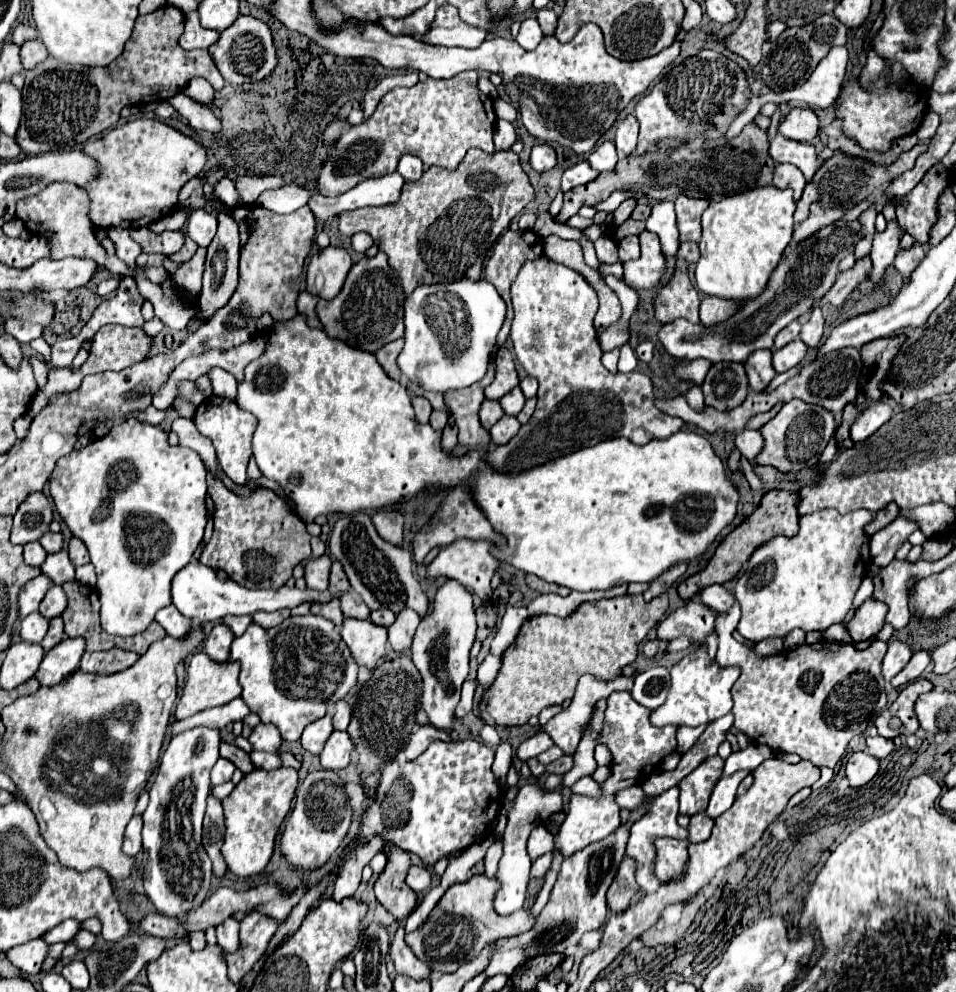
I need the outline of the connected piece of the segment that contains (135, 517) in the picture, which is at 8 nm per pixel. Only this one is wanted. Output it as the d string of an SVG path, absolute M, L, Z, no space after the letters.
M137 420L113 426L107 436L81 450L71 450L57 462L49 478L49 492L61 520L89 550L101 598L101 628L107 634L139 634L153 622L157 610L171 604L171 580L189 564L205 532L205 474L205 466L193 450L171 446L159 426Z

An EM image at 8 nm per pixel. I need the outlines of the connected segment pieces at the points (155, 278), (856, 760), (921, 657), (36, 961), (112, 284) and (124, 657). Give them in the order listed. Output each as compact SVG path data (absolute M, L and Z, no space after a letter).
M162 266L144 268L144 273L151 282L156 284L161 284L167 276L167 271Z
M865 752L851 754L845 764L845 776L847 776L851 788L865 786L877 774L877 770L879 770L879 760Z
M919 650L919 652L915 652L913 656L911 656L911 660L907 662L907 666L905 666L905 670L901 672L901 674L897 674L893 680L891 680L891 686L905 686L905 684L909 684L909 682L913 682L913 680L917 680L921 674L923 674L923 670L927 668L927 664L931 662L931 656L929 656L929 652L925 652L925 650Z
M37 938L33 942L15 946L13 950L7 950L5 956L9 958L9 962L13 962L13 966L17 966L25 976L37 976L41 972L41 964L47 956L47 944Z
M109 278L109 280L103 280L99 286L97 286L97 296L101 296L101 298L107 298L111 292L115 292L117 290L117 286L119 286L119 280L117 278Z
M119 648L105 650L105 652L85 652L81 658L81 672L95 672L95 674L115 674L121 672L137 662L135 652L125 652Z

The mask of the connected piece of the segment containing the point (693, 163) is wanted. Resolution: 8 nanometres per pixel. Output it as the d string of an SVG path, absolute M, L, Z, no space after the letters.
M751 122L741 130L737 138L731 138L731 140L723 140L723 136L709 138L705 148L701 150L689 150L687 146L667 150L667 146L661 144L653 152L629 154L629 158L623 158L617 162L615 170L603 172L593 182L565 192L563 210L557 216L557 222L567 222L571 216L579 212L581 206L595 206L597 202L609 198L609 194L615 190L629 190L629 192L641 192L641 194L647 192L645 194L647 198L663 202L663 200L677 198L677 194L689 194L691 198L717 200L717 198L733 196L751 188L769 186L773 178L775 162L767 150L769 150L767 132Z

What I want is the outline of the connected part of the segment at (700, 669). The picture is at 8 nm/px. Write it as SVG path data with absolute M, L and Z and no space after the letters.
M697 646L673 666L671 674L673 674L673 682L669 688L667 702L651 714L651 722L655 726L667 726L667 724L699 726L725 716L733 706L729 690L733 682L739 678L741 670L737 670L737 666L721 668L717 660L709 658L705 646Z

